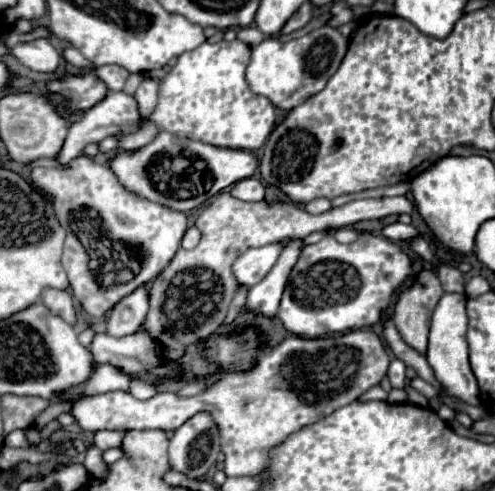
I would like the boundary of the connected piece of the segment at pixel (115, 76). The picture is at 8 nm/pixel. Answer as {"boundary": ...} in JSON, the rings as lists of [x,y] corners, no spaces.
{"boundary":[[[97,66],[95,74],[103,78],[111,90],[119,90],[127,78],[127,72],[119,66]]]}

